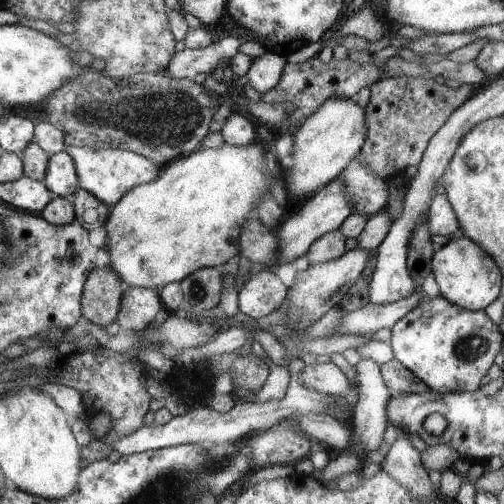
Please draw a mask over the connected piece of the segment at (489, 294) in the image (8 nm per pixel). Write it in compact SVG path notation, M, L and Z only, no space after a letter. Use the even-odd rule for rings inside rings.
M461 233L450 238L446 245L435 252L431 259L431 272L440 287L440 295L466 310L485 310L500 296L502 276L496 262L478 244Z

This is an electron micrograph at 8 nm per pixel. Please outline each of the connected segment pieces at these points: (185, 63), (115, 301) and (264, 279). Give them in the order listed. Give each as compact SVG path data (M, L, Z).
M234 34L224 35L206 48L180 50L164 72L176 79L195 78L200 72L213 74L218 66L230 66L230 60L236 58L239 47L241 43L234 38Z
M103 265L90 274L85 283L84 297L81 300L86 320L96 326L106 328L120 316L122 282L110 265Z
M261 270L252 274L238 294L240 312L252 322L280 309L289 295L286 287L271 270Z

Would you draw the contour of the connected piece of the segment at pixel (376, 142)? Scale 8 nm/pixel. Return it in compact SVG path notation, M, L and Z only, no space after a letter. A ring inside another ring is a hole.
M406 75L379 80L370 88L370 102L365 107L368 119L367 138L357 158L364 159L366 166L370 166L370 170L374 174L378 174L380 178L386 178L388 182L393 177L403 175L404 170L408 166L418 167L432 136L440 130L440 127L457 108L460 108L468 98L471 98L472 89L470 84L468 86L463 84L453 89L436 83L434 79L416 78Z

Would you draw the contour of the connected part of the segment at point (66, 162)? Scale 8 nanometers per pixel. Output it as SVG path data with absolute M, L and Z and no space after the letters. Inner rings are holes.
M64 150L49 158L43 182L56 197L71 198L78 188L76 172L73 158Z

